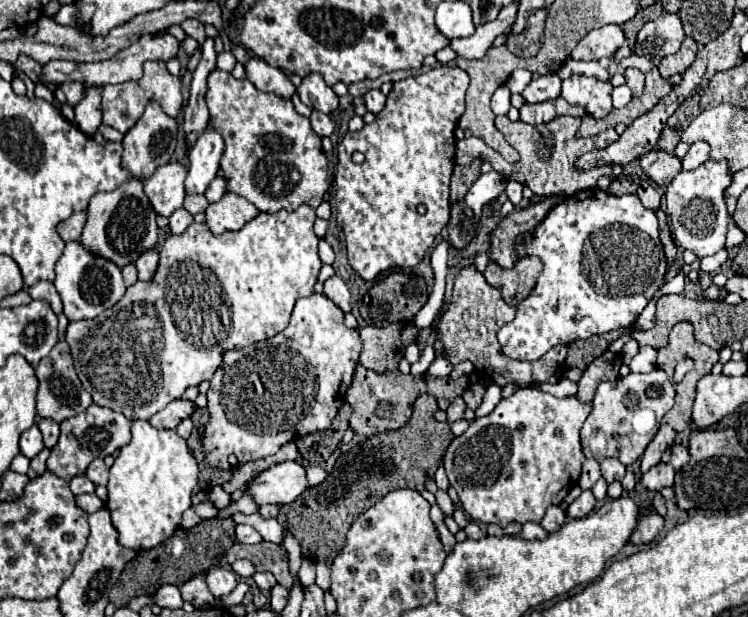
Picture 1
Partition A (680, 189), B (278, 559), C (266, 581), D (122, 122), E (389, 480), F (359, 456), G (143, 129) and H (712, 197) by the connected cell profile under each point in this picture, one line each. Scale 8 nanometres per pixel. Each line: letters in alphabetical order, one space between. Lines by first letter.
A H
B
C
D
E F
G

